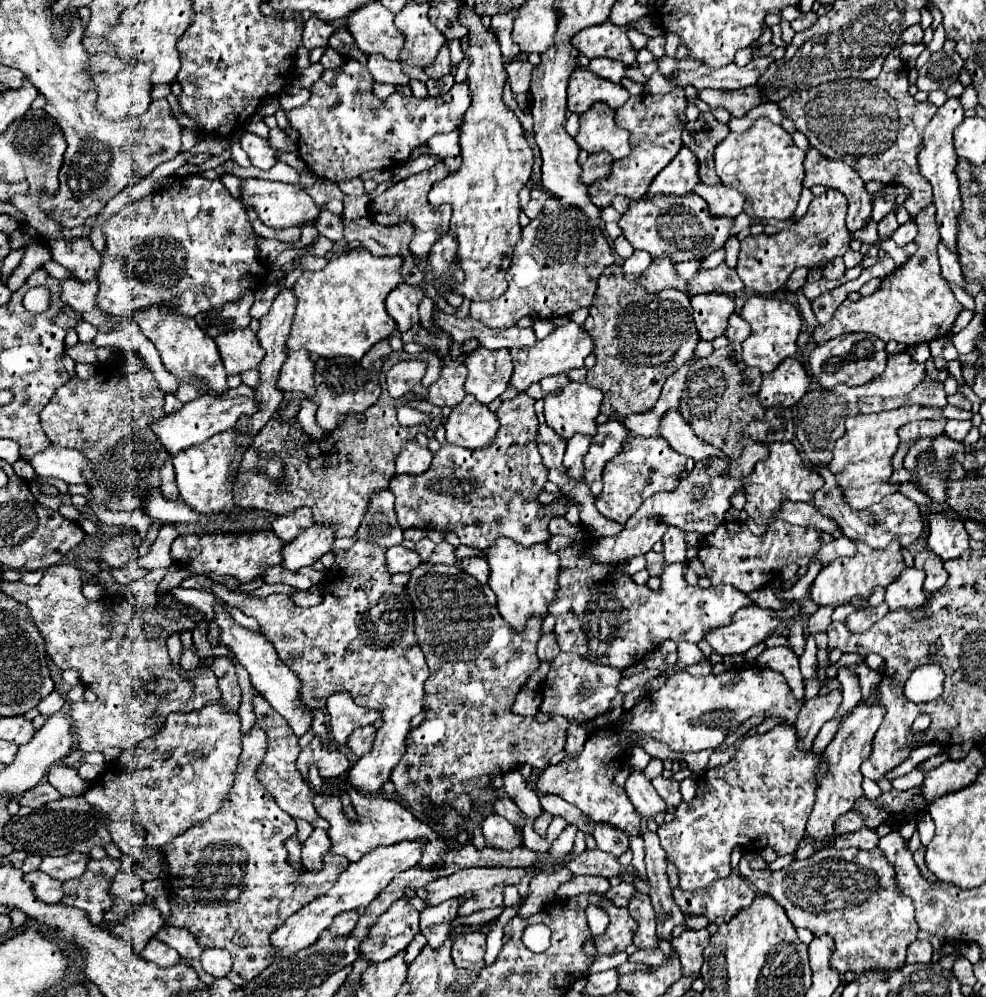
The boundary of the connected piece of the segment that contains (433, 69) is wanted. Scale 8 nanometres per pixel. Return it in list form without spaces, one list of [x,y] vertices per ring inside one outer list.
[[[443,45],[441,51],[439,51],[439,55],[437,55],[437,59],[429,67],[425,67],[425,73],[431,79],[439,79],[443,75],[449,75],[449,71],[451,71],[451,65],[449,65],[449,47]]]

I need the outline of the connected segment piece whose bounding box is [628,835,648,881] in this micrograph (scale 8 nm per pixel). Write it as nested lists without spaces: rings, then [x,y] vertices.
[[[628,835],[628,837],[633,852],[633,860],[631,861],[631,864],[633,865],[635,872],[638,874],[639,879],[644,881],[648,880],[644,863],[645,852],[643,838],[631,835]]]

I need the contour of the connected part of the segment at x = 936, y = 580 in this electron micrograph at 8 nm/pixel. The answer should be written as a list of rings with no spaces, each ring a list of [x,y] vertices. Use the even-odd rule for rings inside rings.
[[[921,551],[915,555],[915,567],[925,571],[925,593],[935,593],[939,591],[945,581],[947,573],[943,569],[943,561],[933,553],[933,551]]]

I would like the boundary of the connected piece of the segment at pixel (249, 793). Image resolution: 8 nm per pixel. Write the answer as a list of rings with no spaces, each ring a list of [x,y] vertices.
[[[257,725],[243,737],[243,753],[235,769],[235,781],[225,801],[221,803],[221,809],[211,815],[211,819],[197,823],[195,831],[185,831],[183,835],[171,839],[167,847],[163,847],[163,857],[171,877],[167,879],[171,905],[167,925],[187,929],[197,937],[197,943],[201,947],[227,949],[233,959],[233,971],[241,979],[253,979],[273,963],[273,945],[269,941],[269,935],[275,931],[275,927],[283,925],[291,913],[299,909],[295,907],[295,897],[291,895],[291,879],[305,871],[304,868],[296,871],[293,869],[289,853],[285,849],[285,841],[297,831],[295,819],[279,809],[275,799],[271,799],[271,795],[267,795],[267,791],[263,791],[261,783],[255,779],[255,771],[263,759],[263,751],[267,751],[265,737],[267,735],[263,735],[263,729]]]

